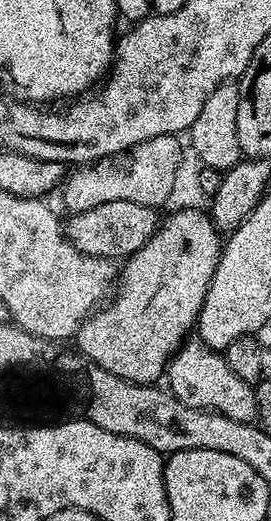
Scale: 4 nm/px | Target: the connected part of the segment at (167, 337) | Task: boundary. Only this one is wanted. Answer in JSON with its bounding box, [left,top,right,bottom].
[73,208,221,385]

